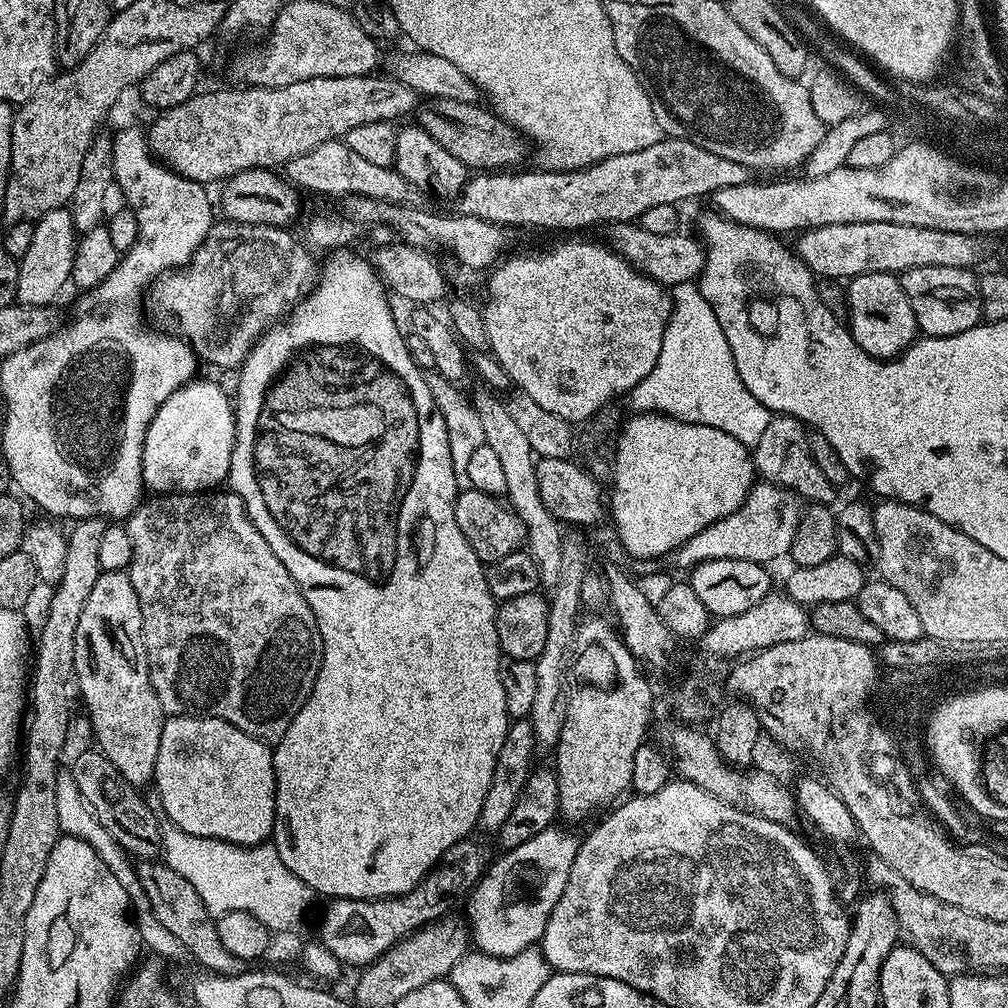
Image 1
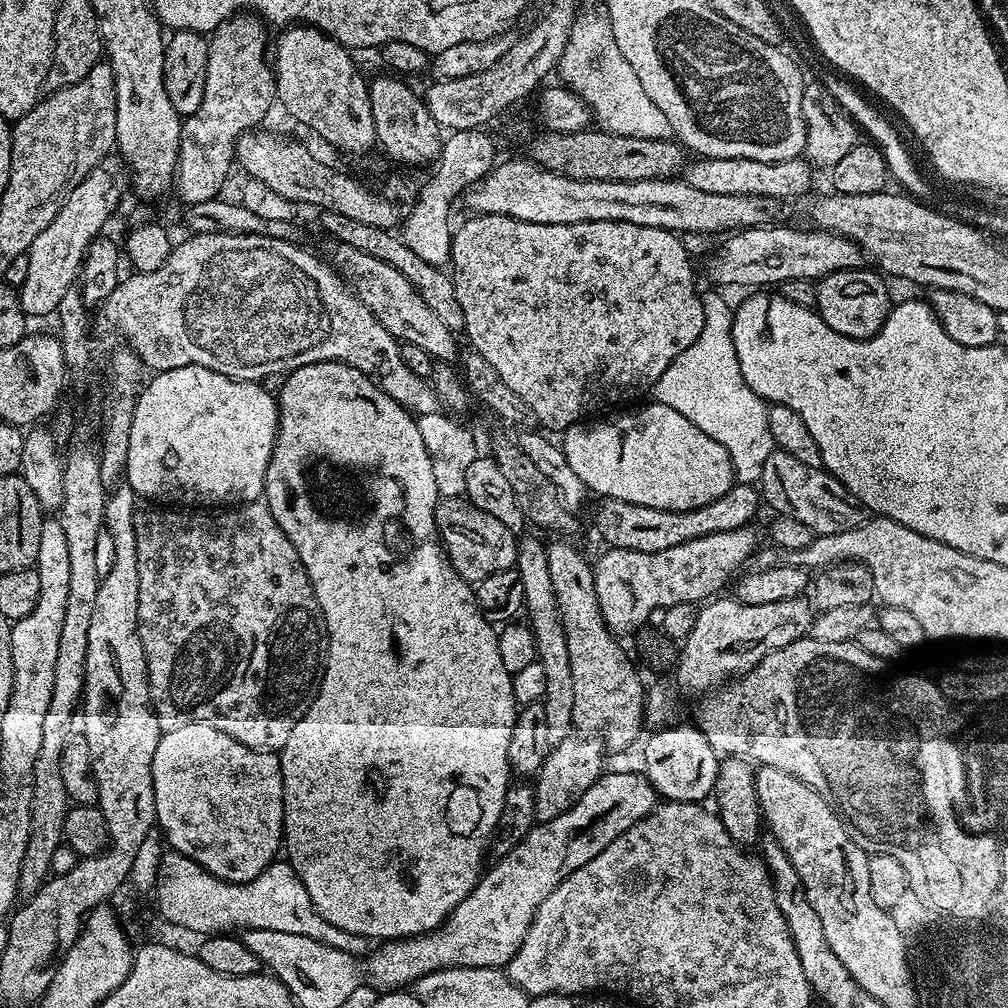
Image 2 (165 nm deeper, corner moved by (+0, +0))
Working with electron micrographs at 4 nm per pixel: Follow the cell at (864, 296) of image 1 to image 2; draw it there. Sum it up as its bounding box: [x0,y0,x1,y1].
[815,267,894,340]

